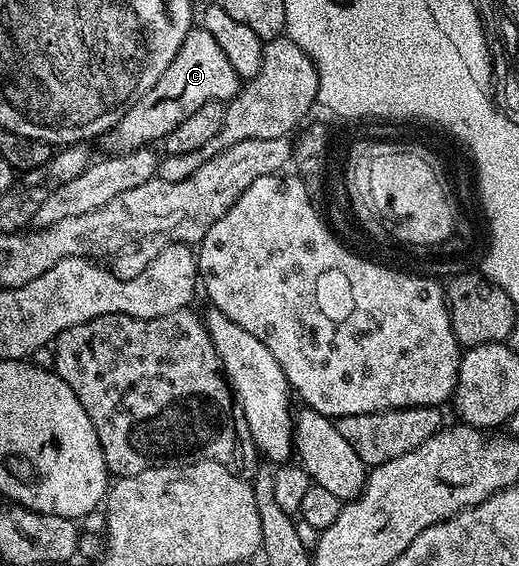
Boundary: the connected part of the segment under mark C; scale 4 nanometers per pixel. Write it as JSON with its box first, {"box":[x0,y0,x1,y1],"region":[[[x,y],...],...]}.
{"box":[102,27,241,155],"region":[[[193,27],[186,35],[186,39],[182,41],[182,47],[178,51],[174,63],[170,63],[170,67],[166,67],[162,79],[158,79],[158,83],[154,83],[154,87],[150,87],[150,91],[146,91],[146,95],[136,97],[133,105],[124,109],[124,118],[118,122],[116,128],[103,134],[102,142],[104,141],[105,147],[108,148],[105,150],[112,155],[131,153],[134,149],[142,149],[153,143],[163,142],[164,137],[170,135],[170,131],[174,131],[174,127],[178,127],[178,123],[183,123],[193,111],[198,111],[198,107],[202,107],[202,103],[211,101],[227,103],[241,88],[240,77],[234,71],[234,67],[230,65],[230,59],[226,59],[222,47],[218,47],[214,35],[210,35],[210,31],[206,31],[203,27]]]}

